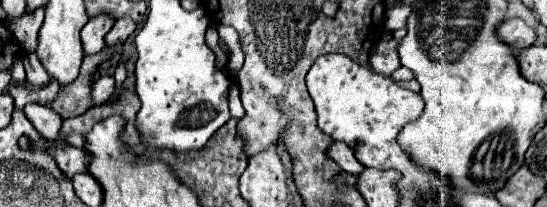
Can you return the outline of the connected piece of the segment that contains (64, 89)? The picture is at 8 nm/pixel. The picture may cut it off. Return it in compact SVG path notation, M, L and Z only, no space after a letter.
M103 48L95 56L85 56L79 78L73 80L67 86L61 86L57 98L51 100L51 102L47 102L47 106L51 110L55 110L61 116L61 120L67 120L67 118L85 114L93 106L93 100L91 100L93 76L95 76L99 64L105 62L105 60L109 60L111 56L113 56L113 50L111 48Z

